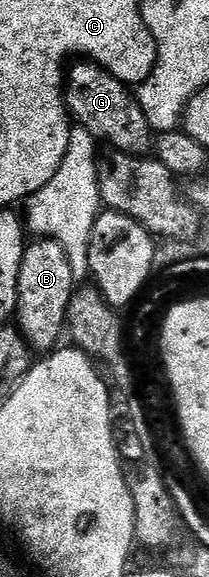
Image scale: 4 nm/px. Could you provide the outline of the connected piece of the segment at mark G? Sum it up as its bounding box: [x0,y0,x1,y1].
[64,60,154,155]

